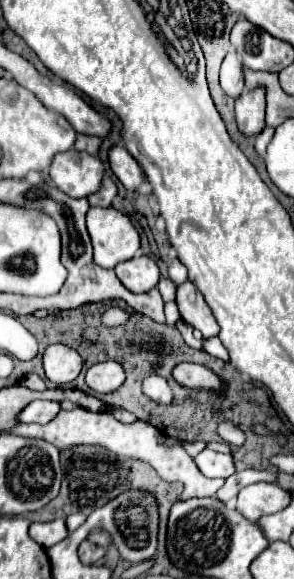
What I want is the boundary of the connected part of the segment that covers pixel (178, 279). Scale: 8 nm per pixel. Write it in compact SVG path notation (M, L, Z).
M173 259L169 265L169 277L175 281L175 285L185 283L187 281L187 267L179 259Z

